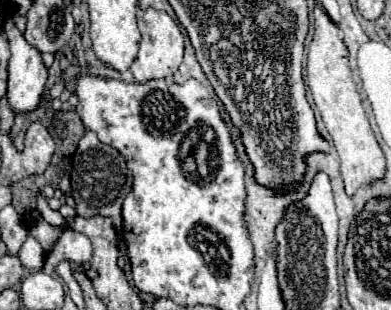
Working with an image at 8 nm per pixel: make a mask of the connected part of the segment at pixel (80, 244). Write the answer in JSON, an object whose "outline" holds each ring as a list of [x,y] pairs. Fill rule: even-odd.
{"outline":[[[64,230],[62,238],[54,244],[54,250],[46,256],[46,264],[42,270],[54,278],[56,276],[54,268],[58,262],[70,260],[72,264],[82,266],[84,262],[88,262],[90,252],[92,252],[92,244],[84,234],[78,234],[74,230]]]}

